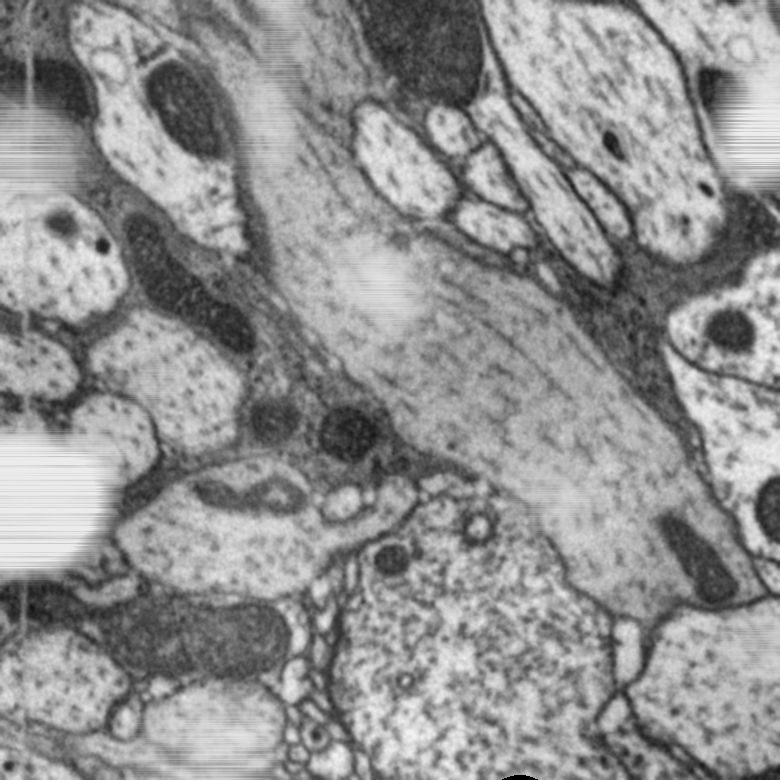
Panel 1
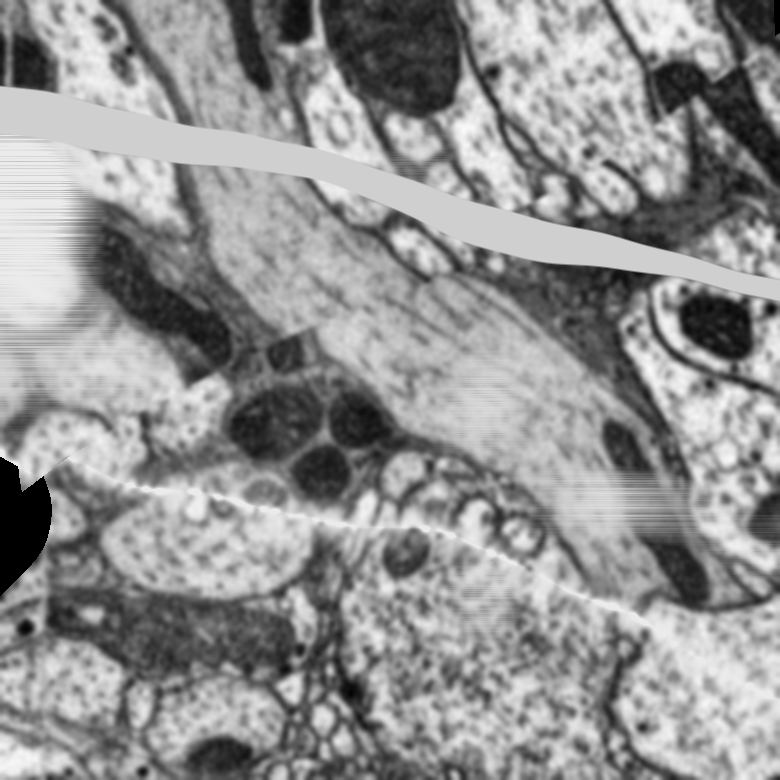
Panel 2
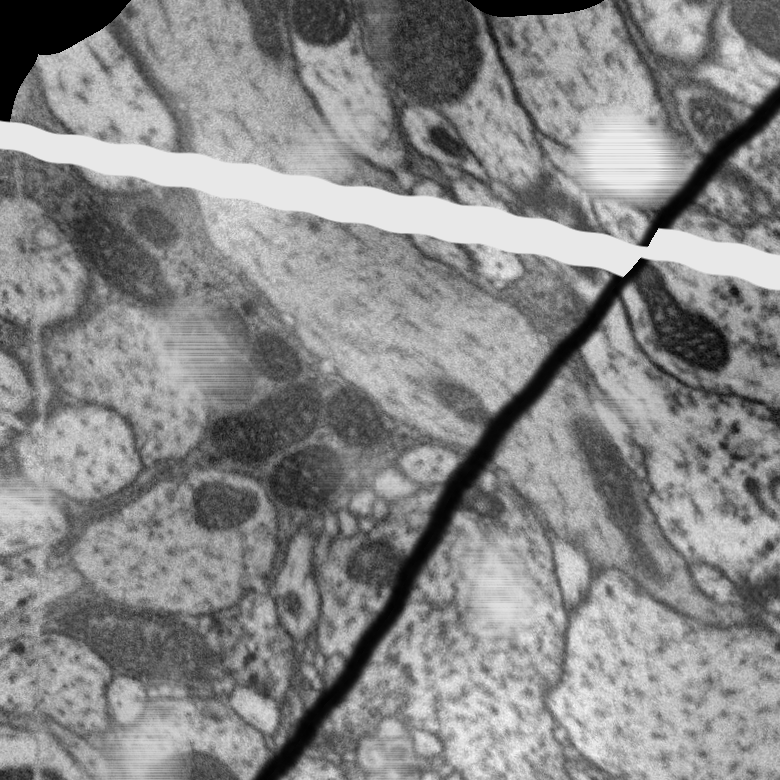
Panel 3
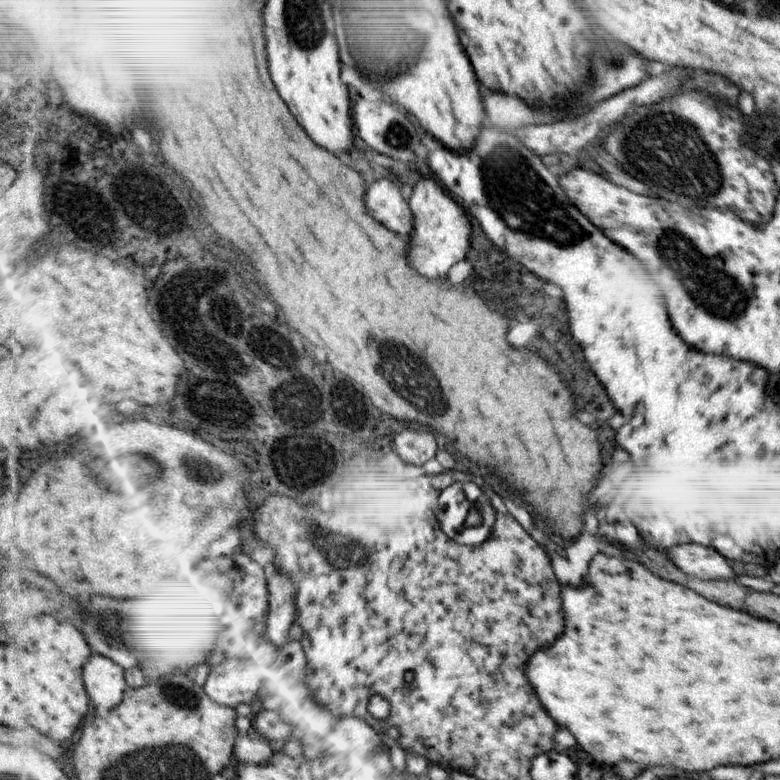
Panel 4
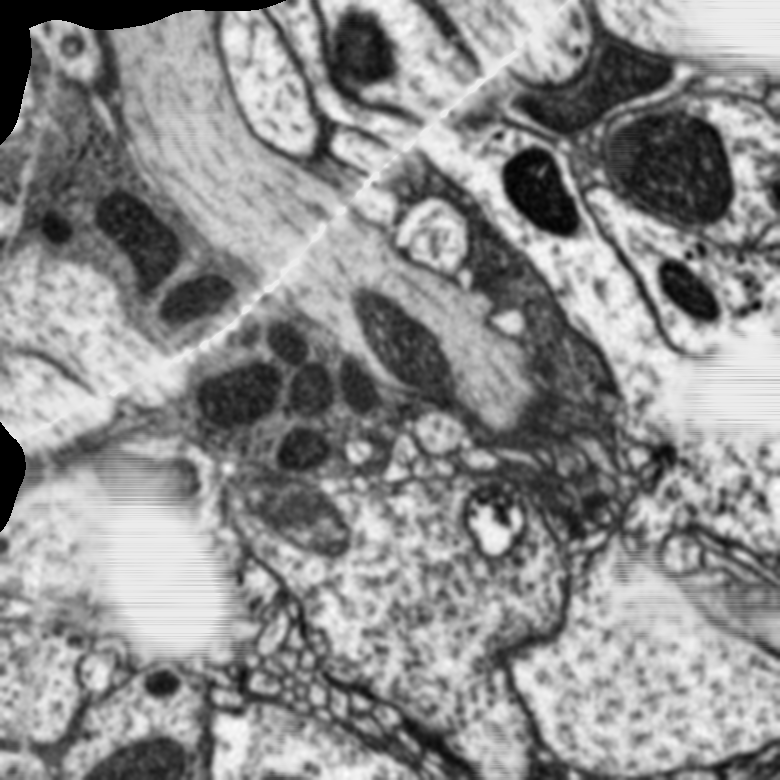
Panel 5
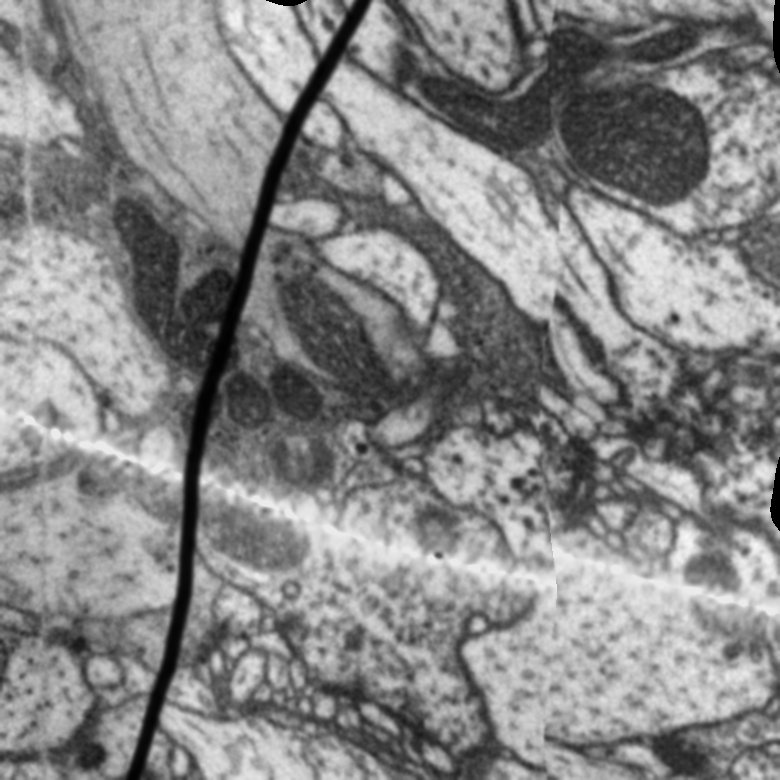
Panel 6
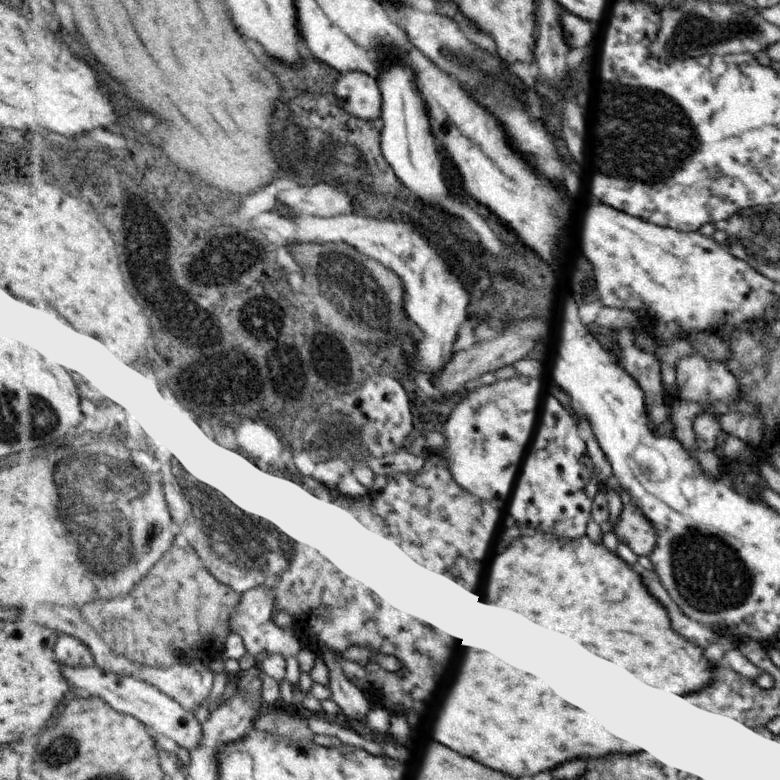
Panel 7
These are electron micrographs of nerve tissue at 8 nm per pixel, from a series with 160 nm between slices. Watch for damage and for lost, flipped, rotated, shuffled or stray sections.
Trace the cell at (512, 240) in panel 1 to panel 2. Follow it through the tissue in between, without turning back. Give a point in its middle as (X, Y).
(410, 244)

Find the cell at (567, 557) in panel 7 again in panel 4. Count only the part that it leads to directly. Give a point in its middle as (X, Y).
(664, 674)

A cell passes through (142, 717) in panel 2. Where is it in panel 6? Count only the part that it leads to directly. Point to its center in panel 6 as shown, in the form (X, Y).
(104, 671)

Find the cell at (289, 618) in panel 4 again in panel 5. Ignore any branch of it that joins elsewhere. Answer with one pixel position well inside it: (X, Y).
(276, 633)

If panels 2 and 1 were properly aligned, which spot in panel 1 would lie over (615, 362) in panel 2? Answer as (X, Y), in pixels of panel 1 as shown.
(621, 360)

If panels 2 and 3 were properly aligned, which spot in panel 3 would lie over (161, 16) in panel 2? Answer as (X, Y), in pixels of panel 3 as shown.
(178, 26)

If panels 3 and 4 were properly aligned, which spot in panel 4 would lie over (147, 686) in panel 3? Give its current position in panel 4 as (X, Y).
(131, 679)

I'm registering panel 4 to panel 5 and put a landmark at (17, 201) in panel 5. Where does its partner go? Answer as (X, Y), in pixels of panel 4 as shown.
(22, 178)

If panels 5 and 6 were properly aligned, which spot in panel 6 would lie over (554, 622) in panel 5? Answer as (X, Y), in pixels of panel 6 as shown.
(540, 627)

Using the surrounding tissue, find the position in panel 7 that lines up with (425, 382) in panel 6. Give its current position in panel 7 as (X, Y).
(463, 364)

